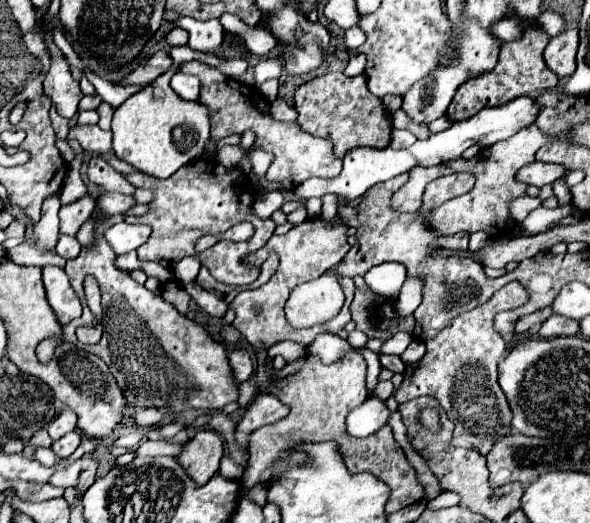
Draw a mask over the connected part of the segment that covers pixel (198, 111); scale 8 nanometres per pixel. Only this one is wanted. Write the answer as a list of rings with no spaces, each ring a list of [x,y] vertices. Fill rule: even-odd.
[[[187,45],[175,46],[170,50],[173,59],[172,67],[153,80],[149,86],[127,98],[113,114],[113,150],[119,160],[125,160],[133,164],[137,170],[151,174],[155,178],[169,178],[173,172],[177,172],[181,166],[201,158],[207,142],[209,142],[209,110],[201,102],[185,102],[175,94],[175,90],[169,86],[169,80],[177,68],[184,61],[201,60],[218,68],[230,78],[237,78],[248,68],[245,59],[221,59],[215,54],[203,54],[194,52]]]

